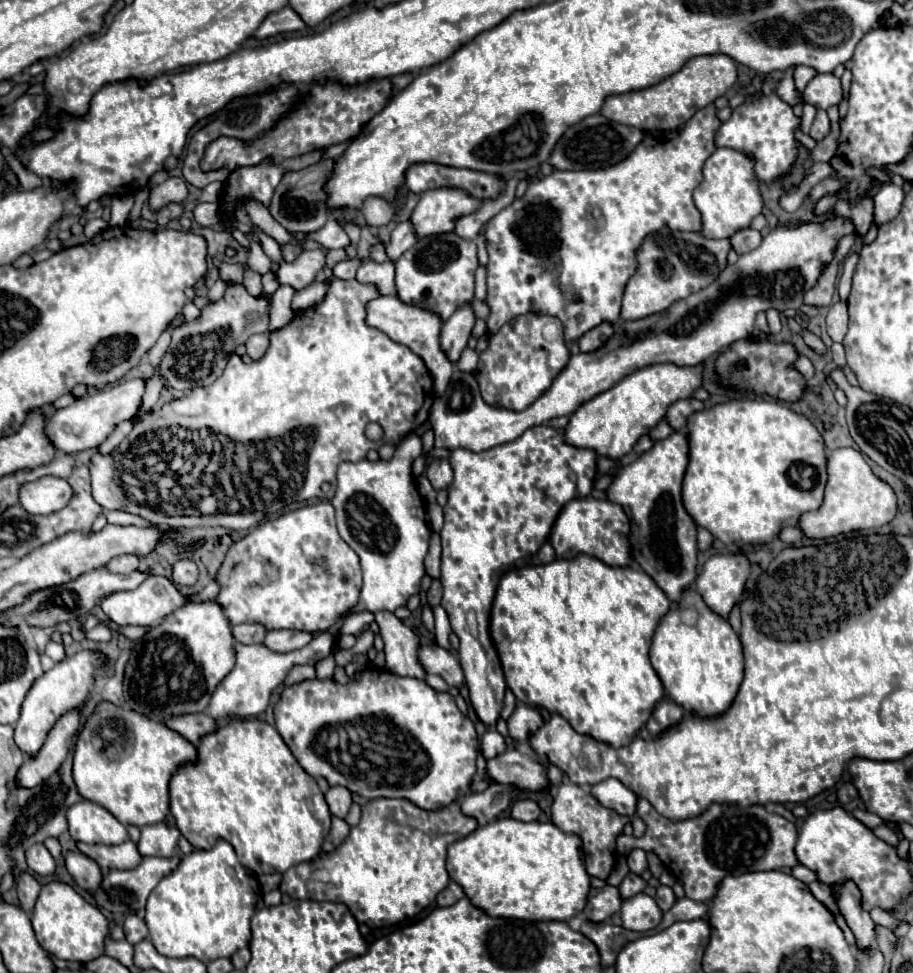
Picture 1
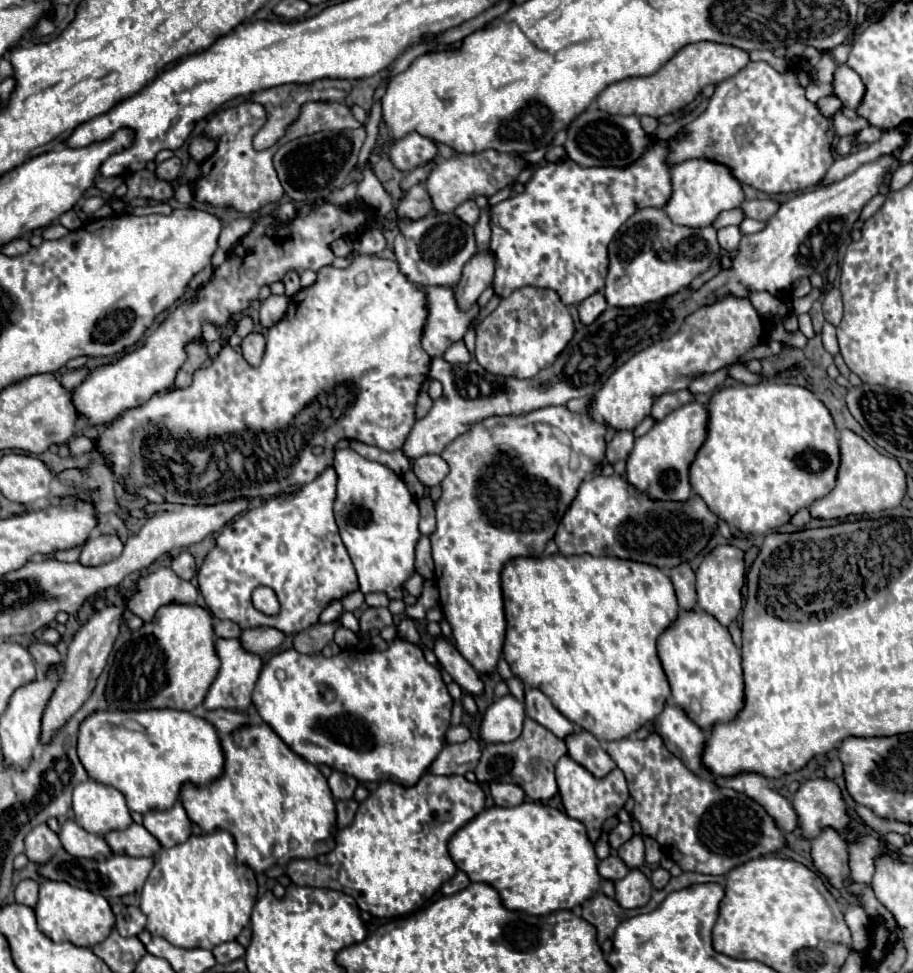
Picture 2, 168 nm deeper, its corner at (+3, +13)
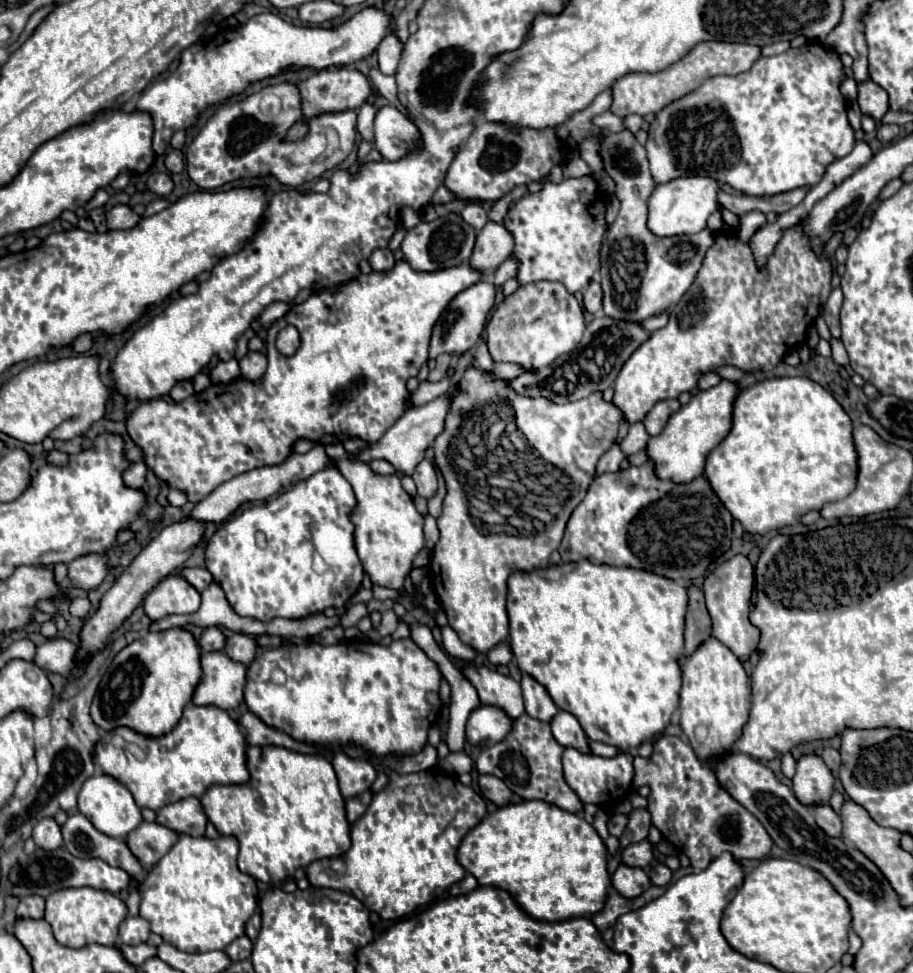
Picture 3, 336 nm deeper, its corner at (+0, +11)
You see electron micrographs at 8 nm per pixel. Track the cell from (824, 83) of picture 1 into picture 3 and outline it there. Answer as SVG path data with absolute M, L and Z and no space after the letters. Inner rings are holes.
M871 79L865 83L859 83L859 107L863 115L873 117L875 121L881 121L881 117L889 111L889 95L883 87L875 85Z

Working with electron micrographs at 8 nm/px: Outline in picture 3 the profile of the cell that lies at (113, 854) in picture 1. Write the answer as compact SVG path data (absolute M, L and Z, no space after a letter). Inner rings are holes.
M143 821L137 829L133 829L127 835L127 845L133 851L133 855L143 863L143 867L151 869L177 839L179 833L175 833L173 829L167 829L159 823Z

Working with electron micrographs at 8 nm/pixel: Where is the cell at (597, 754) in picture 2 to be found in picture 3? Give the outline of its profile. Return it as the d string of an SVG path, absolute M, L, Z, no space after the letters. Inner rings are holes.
M559 711L551 719L551 731L553 731L553 737L559 741L559 745L563 745L563 747L575 747L575 749L579 749L583 753L589 753L585 731L581 729L579 721L571 713Z

